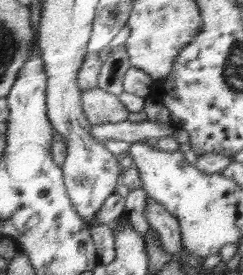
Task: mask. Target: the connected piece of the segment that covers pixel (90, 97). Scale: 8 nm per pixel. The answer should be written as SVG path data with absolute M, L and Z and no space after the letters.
M101 87L84 91L85 112L94 126L129 120L131 111L119 95L104 91Z

